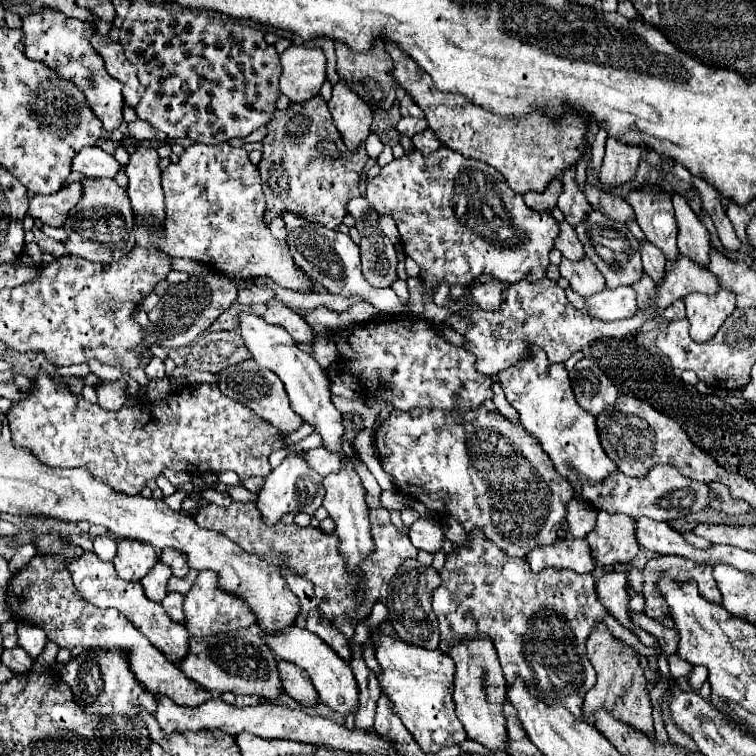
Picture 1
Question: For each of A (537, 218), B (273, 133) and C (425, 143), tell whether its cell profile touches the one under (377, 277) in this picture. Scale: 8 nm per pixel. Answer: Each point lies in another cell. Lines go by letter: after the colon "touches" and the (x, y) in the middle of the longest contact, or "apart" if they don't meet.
A: touches (371, 207)
B: touches (349, 201)
C: apart

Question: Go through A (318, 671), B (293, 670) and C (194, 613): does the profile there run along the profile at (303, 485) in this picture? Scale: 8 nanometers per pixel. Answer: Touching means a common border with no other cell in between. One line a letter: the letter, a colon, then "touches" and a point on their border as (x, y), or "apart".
A: apart
B: apart
C: apart

